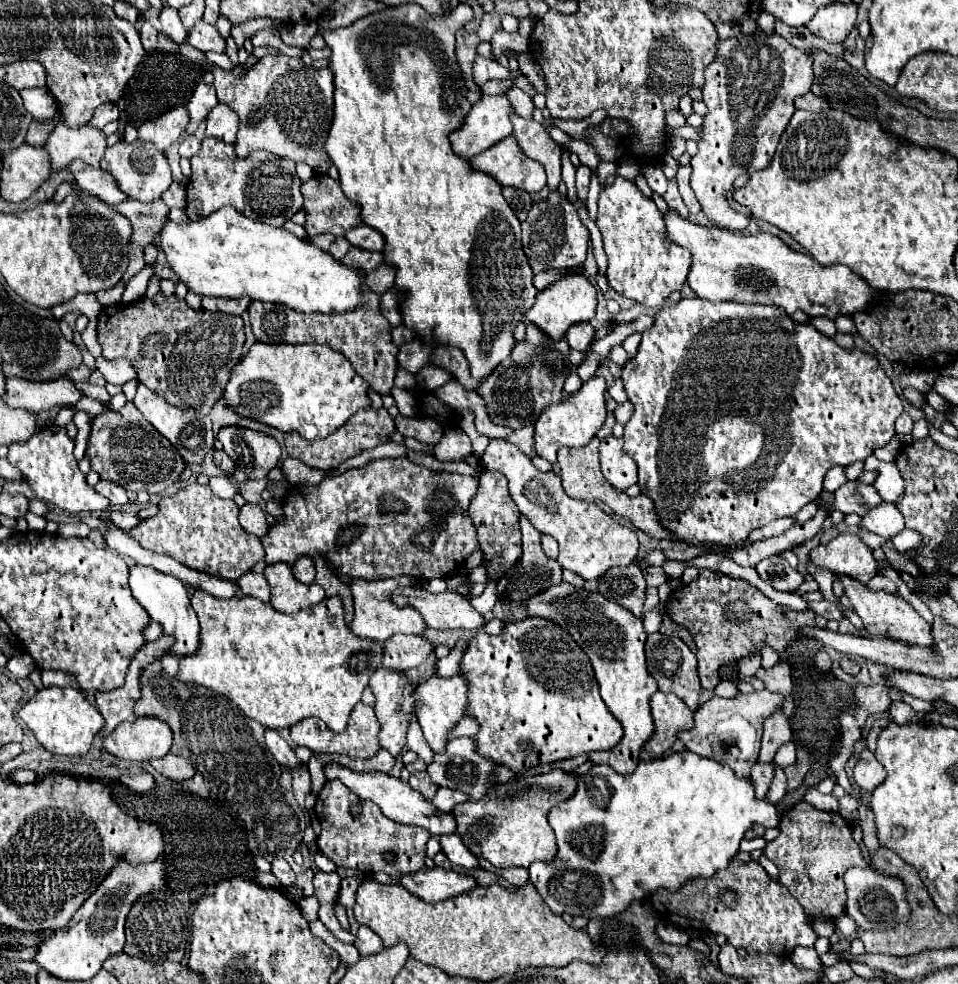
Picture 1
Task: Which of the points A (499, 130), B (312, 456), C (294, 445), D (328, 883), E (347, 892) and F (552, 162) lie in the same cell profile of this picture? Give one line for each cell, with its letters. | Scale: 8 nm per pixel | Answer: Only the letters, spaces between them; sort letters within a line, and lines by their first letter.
A
B C
D
E
F

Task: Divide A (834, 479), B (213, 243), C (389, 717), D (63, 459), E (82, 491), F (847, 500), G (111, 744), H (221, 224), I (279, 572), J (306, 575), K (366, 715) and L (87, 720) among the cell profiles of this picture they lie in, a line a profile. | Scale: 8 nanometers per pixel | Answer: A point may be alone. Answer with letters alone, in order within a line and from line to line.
A
B H
C
D E
F
G
I
J
K
L

